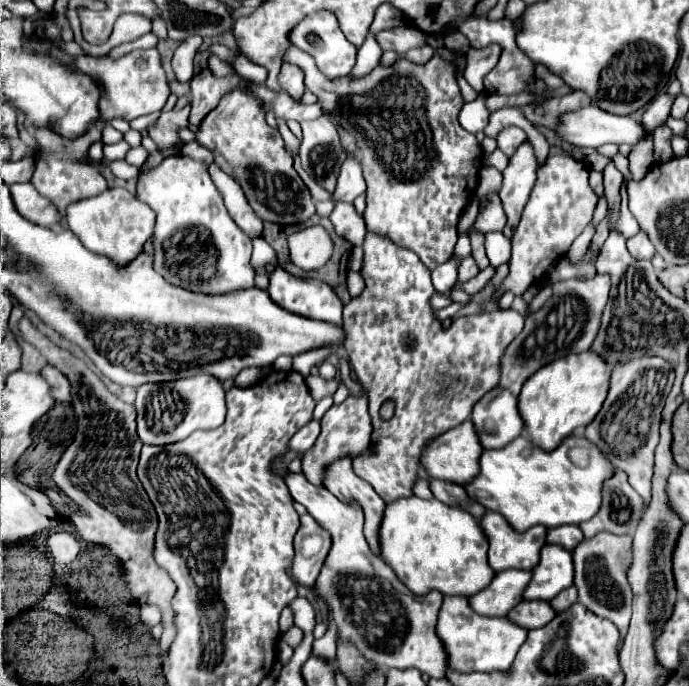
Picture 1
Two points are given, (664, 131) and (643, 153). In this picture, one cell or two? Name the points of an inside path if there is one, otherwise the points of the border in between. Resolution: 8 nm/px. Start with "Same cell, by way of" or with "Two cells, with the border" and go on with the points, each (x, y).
Two cells, with the border (652, 133), (654, 143), (653, 157), (656, 164)

